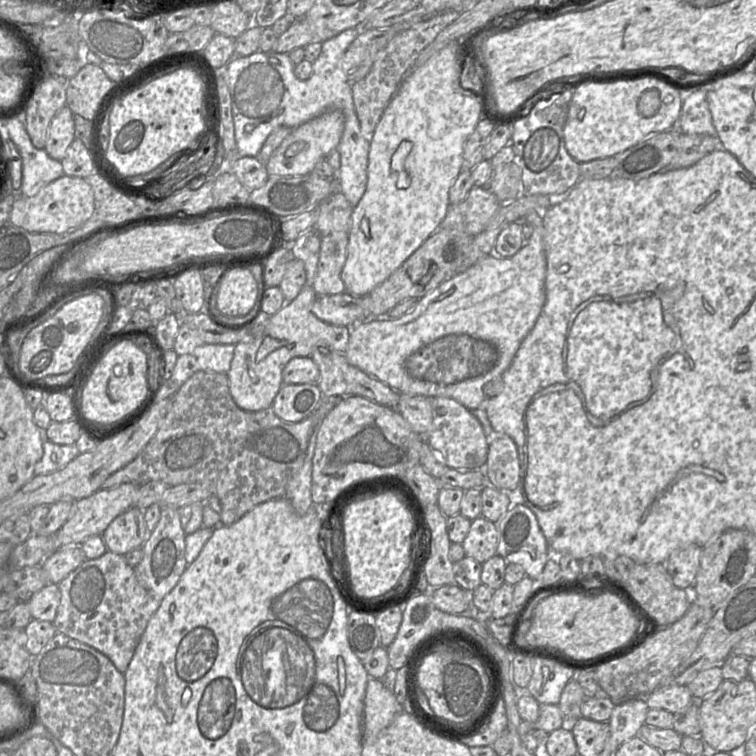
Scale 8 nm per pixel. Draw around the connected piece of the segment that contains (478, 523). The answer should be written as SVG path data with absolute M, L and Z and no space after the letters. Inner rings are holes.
M479 516L471 521L470 529L463 543L467 557L484 563L497 553L498 531L496 525Z

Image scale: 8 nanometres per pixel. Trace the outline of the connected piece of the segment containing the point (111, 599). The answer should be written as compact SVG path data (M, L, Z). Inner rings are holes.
M106 551L96 559L86 559L58 586L61 600L53 621L56 631L98 650L111 660L119 672L125 673L148 621L161 601L139 584L134 568L127 563L124 555L111 551Z

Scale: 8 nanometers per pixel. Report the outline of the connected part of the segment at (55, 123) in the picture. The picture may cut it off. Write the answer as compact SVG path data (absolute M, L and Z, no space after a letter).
M66 105L53 117L47 134L44 150L47 154L61 161L75 139L74 114Z

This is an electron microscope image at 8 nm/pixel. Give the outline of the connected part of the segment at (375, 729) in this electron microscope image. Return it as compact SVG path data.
M369 678L364 698L363 739L376 736L388 727L398 712L399 704L393 691L380 679Z

